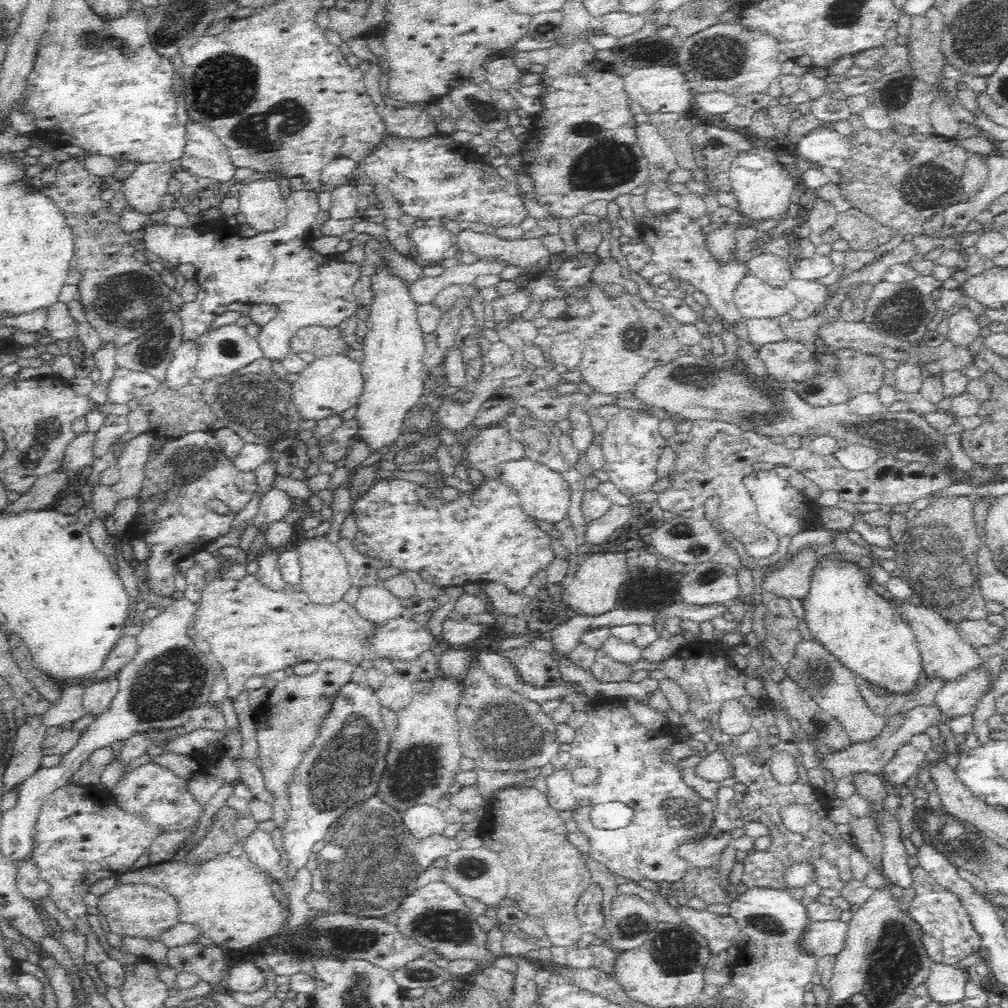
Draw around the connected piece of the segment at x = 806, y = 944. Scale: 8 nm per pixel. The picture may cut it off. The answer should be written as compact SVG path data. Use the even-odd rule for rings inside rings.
M839 919L833 921L810 921L800 936L800 951L810 957L837 955L845 945L848 922Z

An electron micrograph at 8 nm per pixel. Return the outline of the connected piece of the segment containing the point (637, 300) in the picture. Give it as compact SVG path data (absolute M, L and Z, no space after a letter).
M594 289L589 294L587 301L578 301L578 299L570 299L567 302L567 309L560 316L569 322L567 331L571 332L582 343L581 362L579 363L579 371L588 387L594 389L596 393L605 395L614 395L618 392L632 392L637 382L648 374L652 368L670 364L686 355L687 348L678 342L674 329L670 327L668 321L664 320L659 310L651 309L646 305L640 294L631 295L626 290L613 299L608 299Z

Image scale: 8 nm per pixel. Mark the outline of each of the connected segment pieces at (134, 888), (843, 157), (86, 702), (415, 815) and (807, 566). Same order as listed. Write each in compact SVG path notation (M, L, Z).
M120 882L116 883L109 892L98 897L98 906L95 911L108 920L108 926L113 933L123 938L134 936L134 938L161 941L163 932L180 923L176 897L156 886Z
M830 124L804 136L791 151L799 159L818 164L818 168L829 166L836 170L841 169L851 157L849 137L838 134Z
M112 675L103 681L94 680L87 684L83 695L84 714L97 717L110 709L118 690L117 675Z
M412 804L402 813L405 829L415 837L424 838L442 835L448 824L438 808L428 804Z
M806 547L779 568L763 578L760 593L774 592L776 597L804 598L810 594L813 569L817 566L818 547Z

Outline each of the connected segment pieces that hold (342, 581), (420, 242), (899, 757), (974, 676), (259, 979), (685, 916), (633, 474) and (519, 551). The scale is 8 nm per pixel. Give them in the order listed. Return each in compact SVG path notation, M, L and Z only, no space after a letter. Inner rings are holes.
M298 535L292 547L297 550L301 567L302 591L312 603L330 605L340 601L353 586L345 559L336 543L327 539L327 535L303 538Z
M442 226L412 227L409 235L412 239L411 256L423 267L440 262L444 252L455 243L454 235Z
M908 742L896 751L896 754L881 770L880 775L890 785L904 786L905 782L908 782L914 776L914 772L922 766L925 758L926 753Z
M988 662L968 670L958 679L948 681L935 700L935 706L953 719L971 715L995 684Z
M251 961L235 963L224 978L225 990L234 992L256 992L264 983L264 972Z
M679 905L677 908L682 923L699 932L708 941L714 955L726 949L744 951L747 947L749 936L732 916L717 916L707 909L693 910Z
M616 405L601 406L596 410L607 422L602 442L601 467L609 476L609 481L628 497L640 492L651 490L653 484L659 479L656 473L656 464L665 450L666 438L658 431L658 417L645 414L638 409L620 408Z
M497 475L484 479L473 493L459 492L452 502L433 495L430 489L412 481L378 480L353 502L352 513L357 516L359 530L353 544L363 556L381 560L386 566L397 567L404 573L416 572L430 586L464 587L490 581L502 583L514 593L521 593L539 570L546 569L555 560L551 536L538 526L538 520L526 516L520 507L518 493L500 483Z

